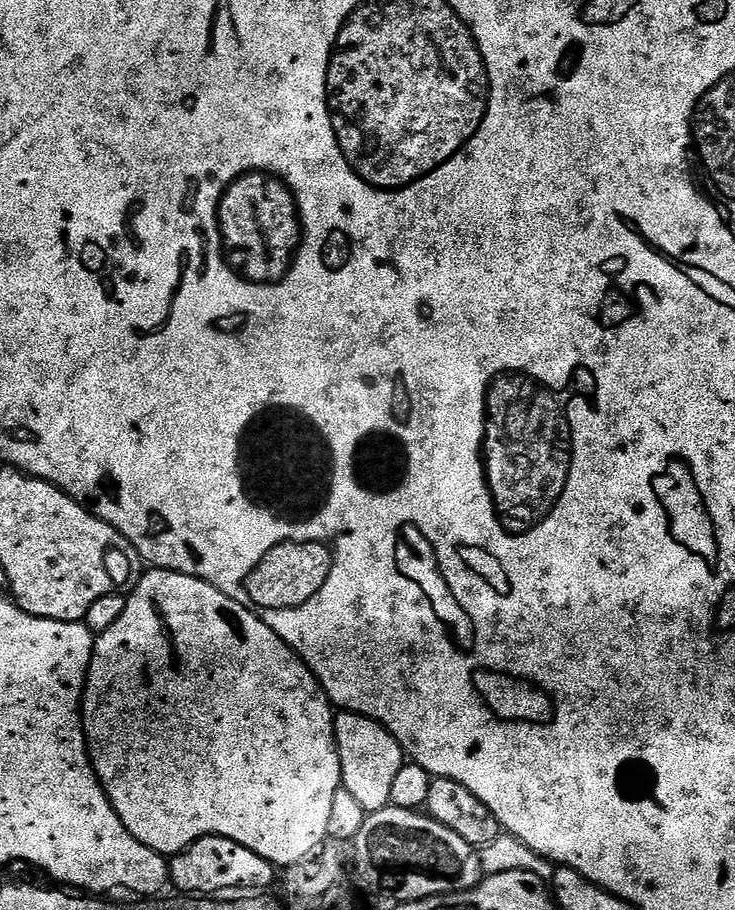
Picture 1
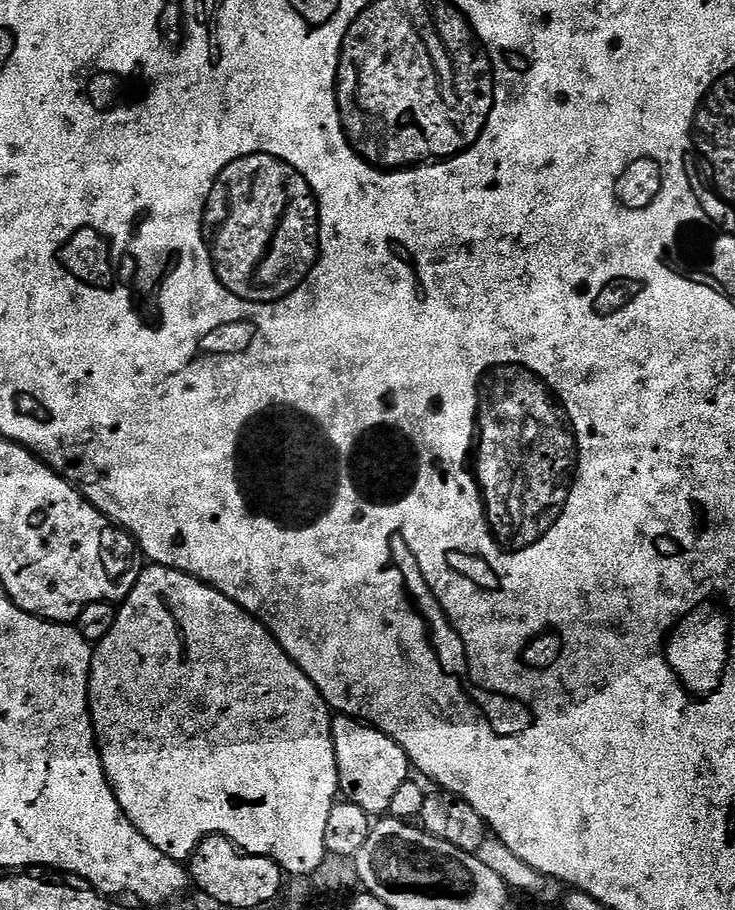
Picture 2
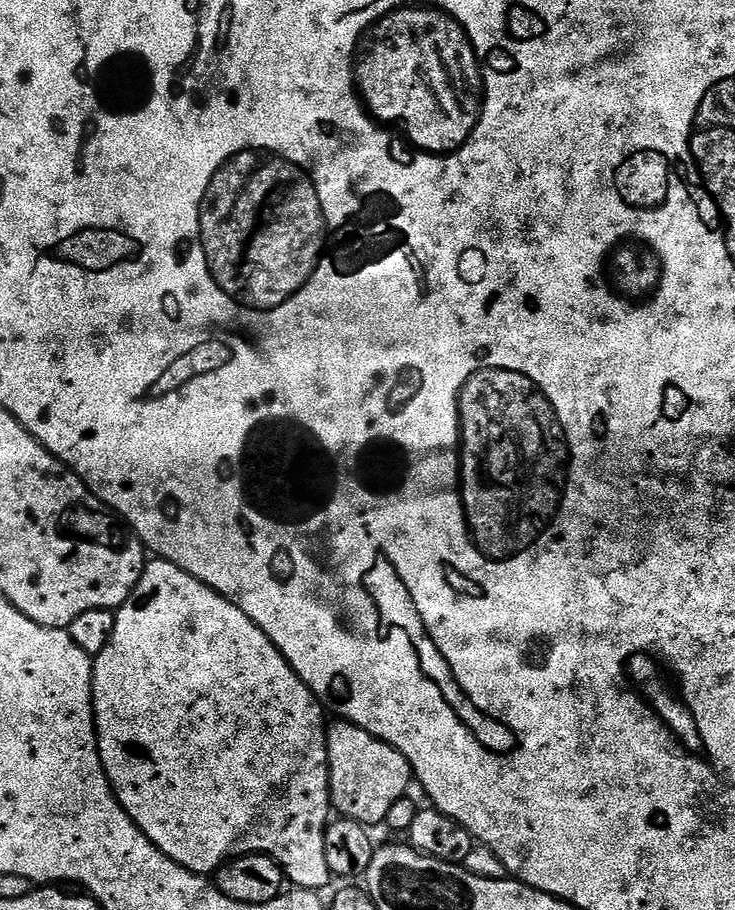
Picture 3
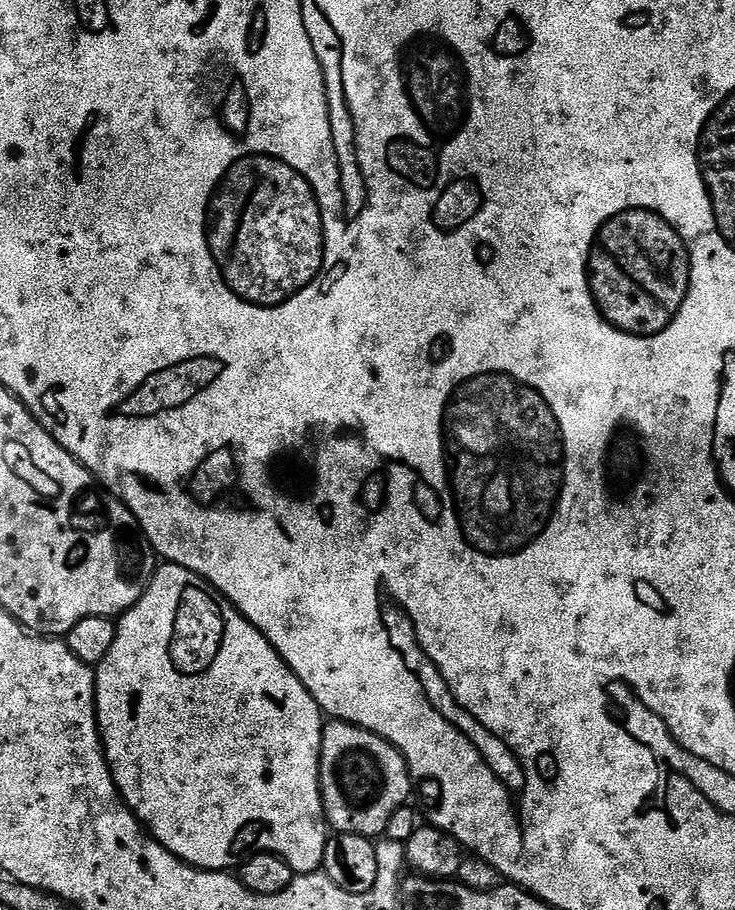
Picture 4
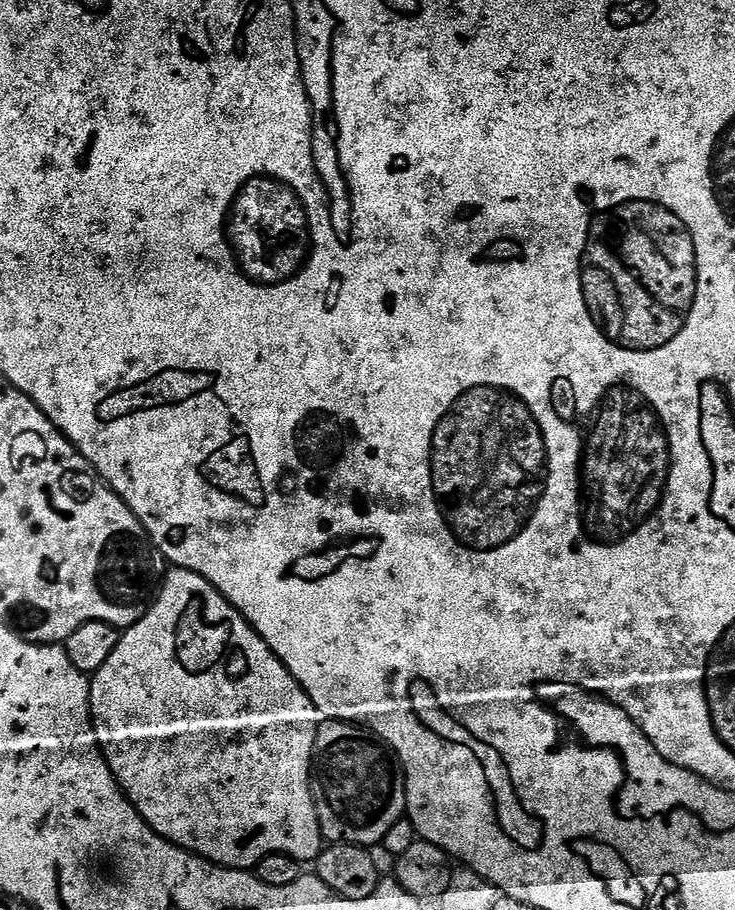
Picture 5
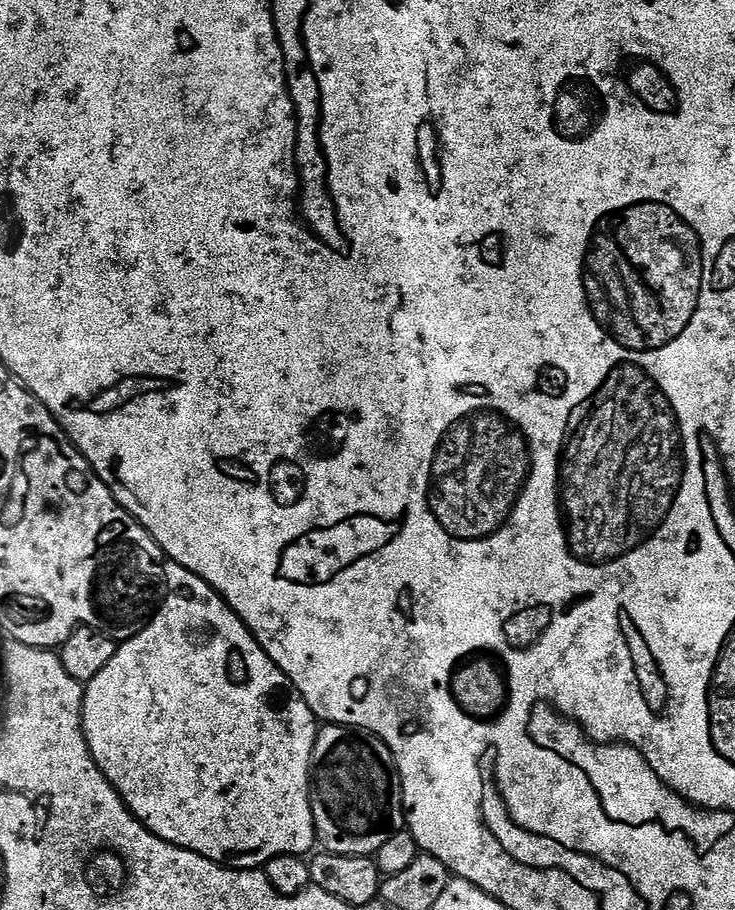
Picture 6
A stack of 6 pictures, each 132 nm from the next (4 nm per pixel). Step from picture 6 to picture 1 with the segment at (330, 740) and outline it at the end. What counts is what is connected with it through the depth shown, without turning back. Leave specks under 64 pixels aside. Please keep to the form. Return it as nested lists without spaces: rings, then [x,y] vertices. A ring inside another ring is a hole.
[[[337,711],[336,749],[340,759],[340,782],[365,810],[377,812],[390,805],[390,790],[394,787],[394,778],[406,762],[400,743],[377,722],[357,712]]]

